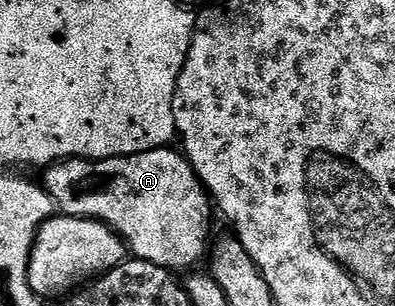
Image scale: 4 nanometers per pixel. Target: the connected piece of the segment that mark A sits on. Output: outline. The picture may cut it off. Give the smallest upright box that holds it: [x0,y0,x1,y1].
[41,146,213,272]

